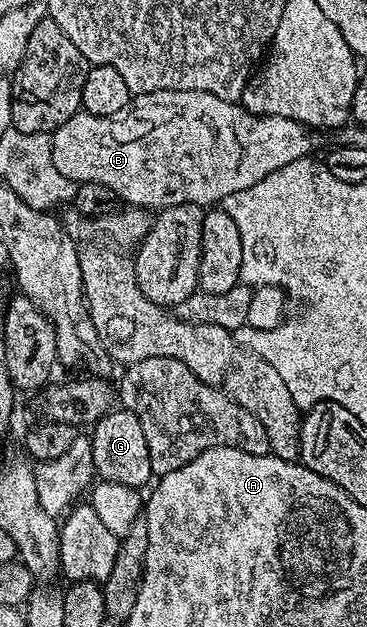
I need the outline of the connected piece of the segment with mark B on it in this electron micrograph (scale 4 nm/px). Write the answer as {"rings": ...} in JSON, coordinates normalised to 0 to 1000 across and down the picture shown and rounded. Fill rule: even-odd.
{"rings":[[[444,144],[441,147],[376,150],[351,155],[349,169],[332,172],[332,179],[311,179],[305,185],[256,185],[221,179],[191,185],[191,191],[172,195],[139,212],[147,263],[169,274],[172,281],[188,282],[210,293],[221,290],[278,293],[313,306],[330,324],[401,332],[414,338],[433,338],[450,329],[471,329],[474,325],[540,325],[567,332],[580,325],[608,324],[616,313],[627,313],[638,306],[659,306],[659,300],[681,300],[692,293],[703,293],[703,287],[725,287],[725,281],[736,281],[736,274],[747,274],[757,268],[779,268],[779,262],[801,262],[801,255],[815,252],[858,247],[864,244],[858,239],[883,226],[880,219],[886,220],[880,212],[834,203],[820,195],[804,195],[768,185],[687,182],[678,175],[668,175],[651,163],[605,159],[572,147],[540,147],[537,144]]]}

